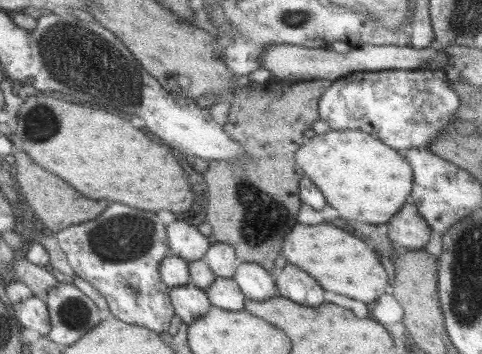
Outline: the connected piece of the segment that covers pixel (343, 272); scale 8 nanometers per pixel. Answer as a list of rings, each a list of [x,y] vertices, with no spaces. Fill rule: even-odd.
[[[335,221],[317,225],[296,224],[294,230],[283,238],[281,254],[287,262],[315,278],[325,291],[348,296],[352,300],[371,303],[390,290],[389,274],[378,259],[373,247],[354,236]]]

